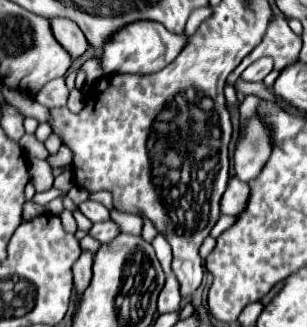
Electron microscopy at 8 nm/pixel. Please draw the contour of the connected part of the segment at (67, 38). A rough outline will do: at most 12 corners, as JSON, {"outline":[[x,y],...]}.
{"outline":[[53,18],[51,30],[73,60],[89,42],[75,22]]}

